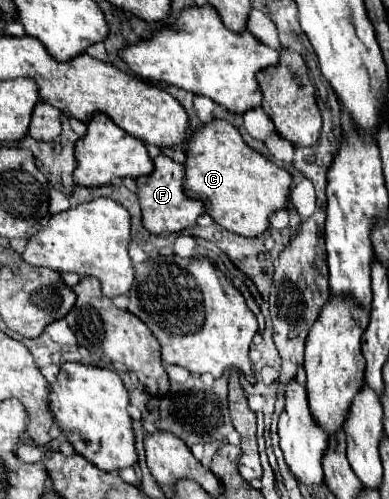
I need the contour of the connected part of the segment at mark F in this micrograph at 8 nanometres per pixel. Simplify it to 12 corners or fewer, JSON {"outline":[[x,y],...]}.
{"outline":[[159,155],[139,177],[143,225],[179,233],[205,215],[183,193],[185,167]]}

